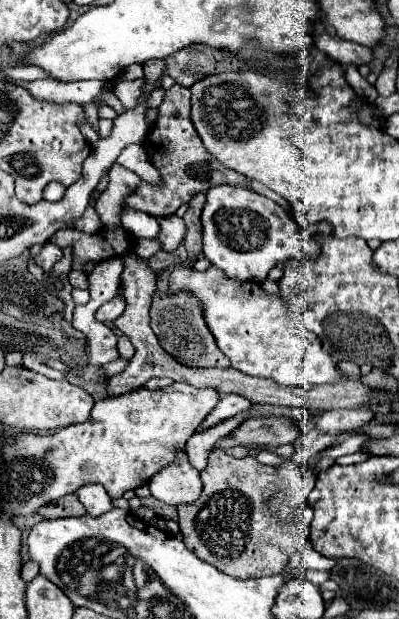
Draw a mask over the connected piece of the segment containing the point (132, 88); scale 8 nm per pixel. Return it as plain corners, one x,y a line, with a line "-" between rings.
137,78
137,80
119,80
119,82
115,84
115,90
117,90
119,94
125,94
125,112
135,108
137,98
139,98
139,92
143,90
143,84
145,84
145,78

